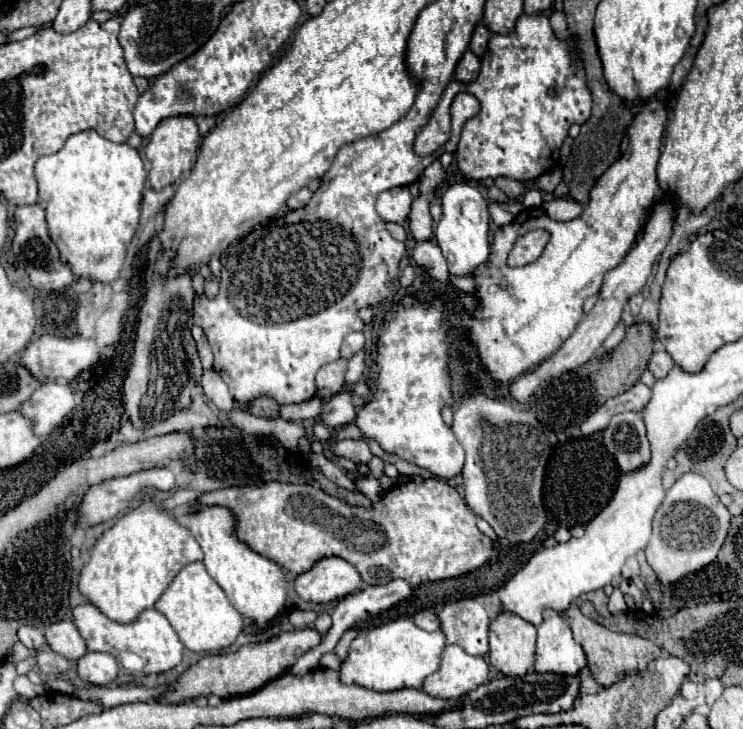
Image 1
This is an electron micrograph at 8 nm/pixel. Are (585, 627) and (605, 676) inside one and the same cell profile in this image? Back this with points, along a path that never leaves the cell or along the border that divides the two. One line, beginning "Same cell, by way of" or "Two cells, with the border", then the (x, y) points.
Same cell, by way of (596, 651)

